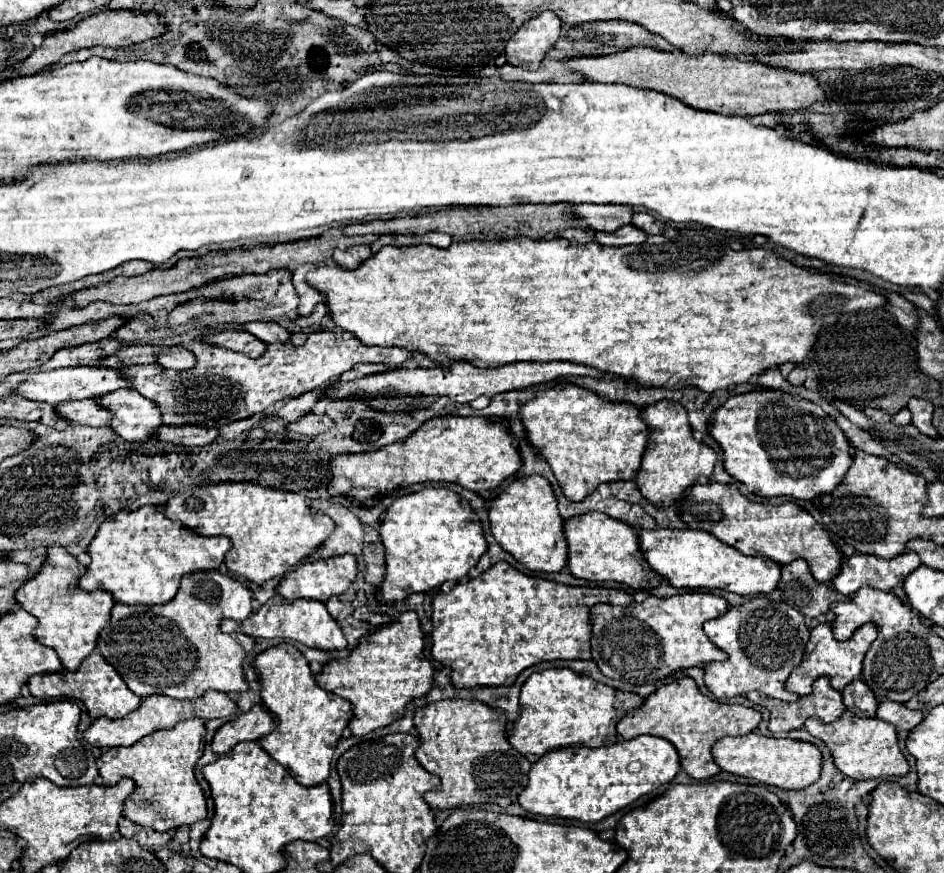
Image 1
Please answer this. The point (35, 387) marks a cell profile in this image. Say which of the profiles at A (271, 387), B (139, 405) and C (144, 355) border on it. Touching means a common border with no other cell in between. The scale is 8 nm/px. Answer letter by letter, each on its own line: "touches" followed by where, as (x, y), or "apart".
A: touches (126, 379)
B: touches (111, 391)
C: touches (107, 367)

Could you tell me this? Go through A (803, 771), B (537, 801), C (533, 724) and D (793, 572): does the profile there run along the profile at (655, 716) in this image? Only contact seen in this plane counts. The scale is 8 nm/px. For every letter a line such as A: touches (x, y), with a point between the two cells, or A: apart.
A: touches (721, 738)
B: touches (661, 738)
C: touches (623, 716)
D: apart

